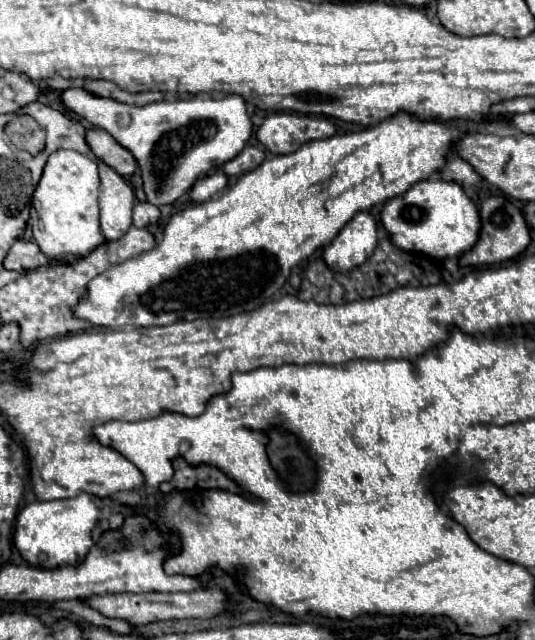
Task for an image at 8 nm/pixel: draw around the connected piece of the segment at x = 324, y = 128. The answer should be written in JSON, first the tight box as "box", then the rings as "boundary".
{"box":[256,113,336,155],"boundary":[[[272,113],[264,119],[260,129],[256,131],[256,137],[270,153],[284,155],[294,153],[306,141],[328,139],[334,133],[336,129],[326,117]]]}

